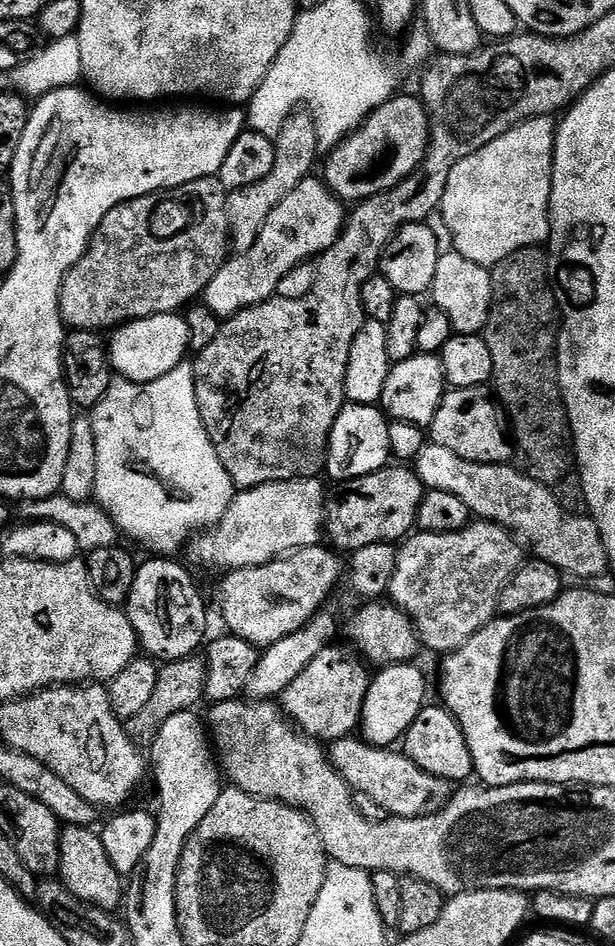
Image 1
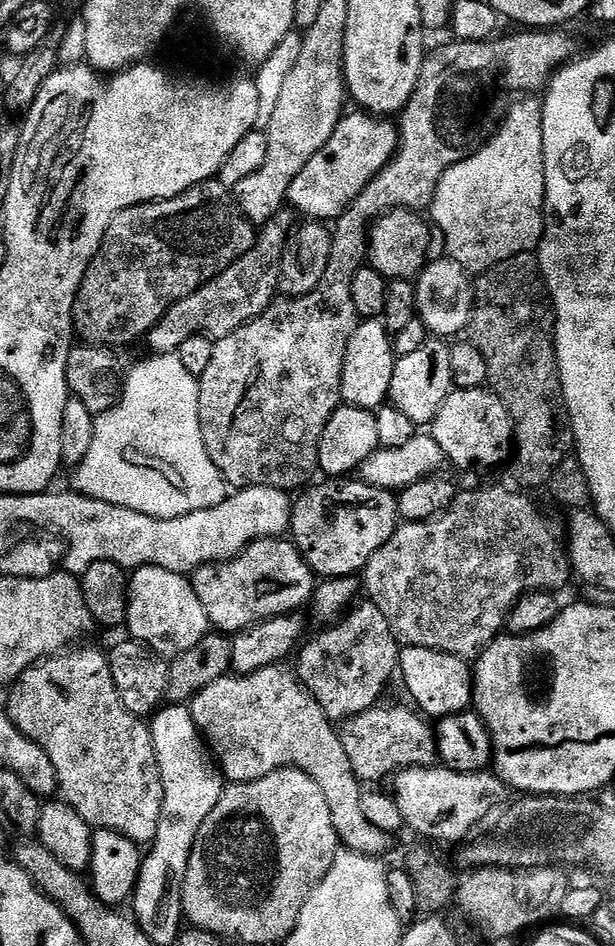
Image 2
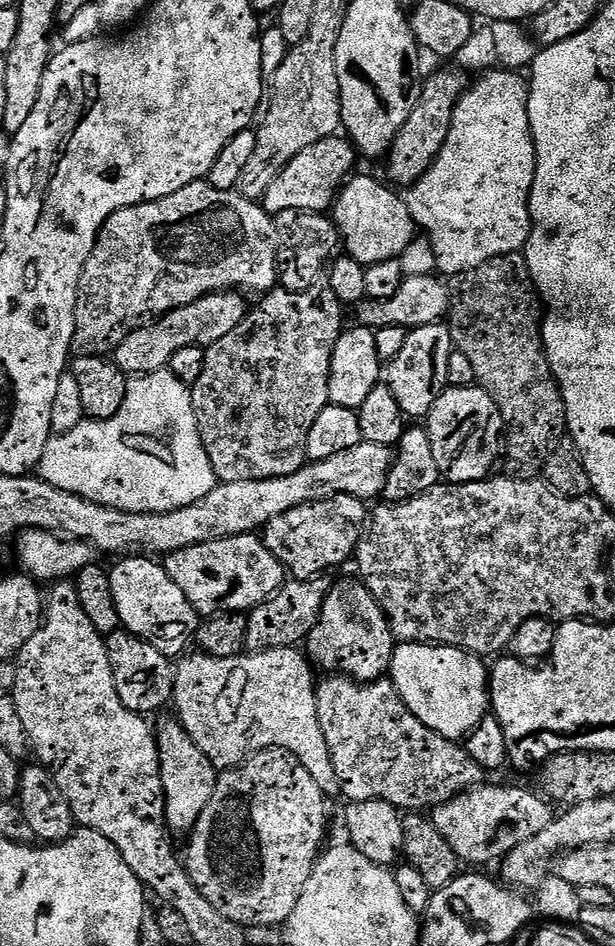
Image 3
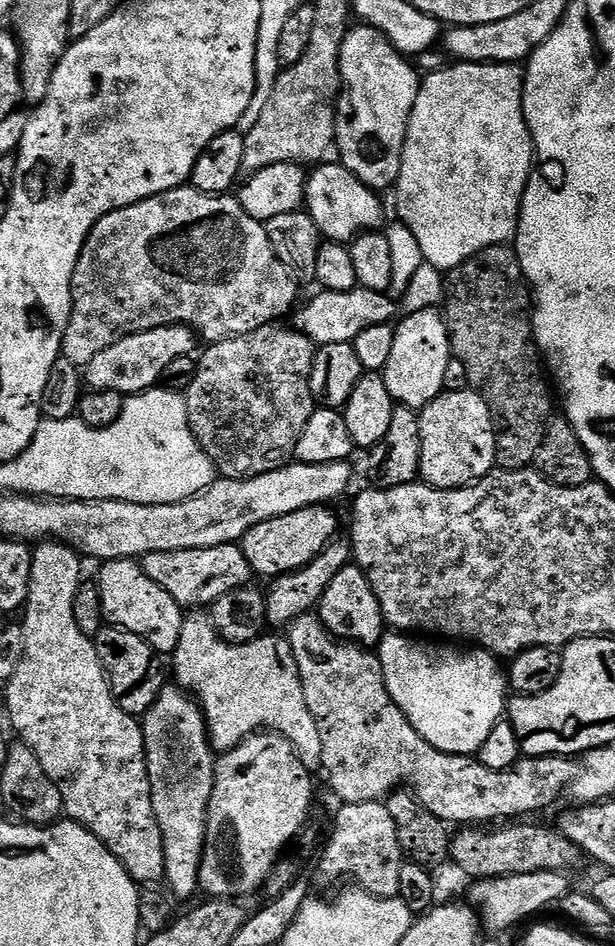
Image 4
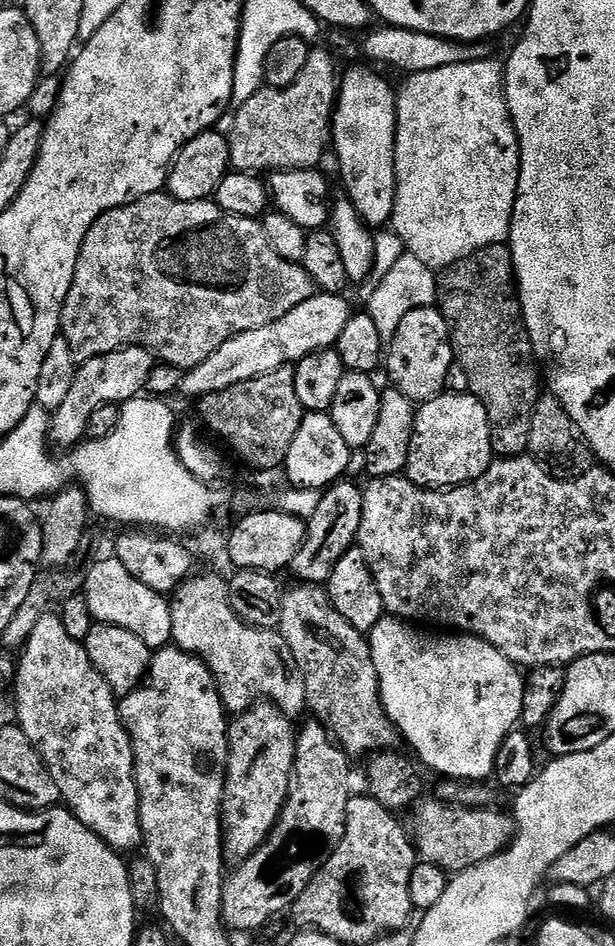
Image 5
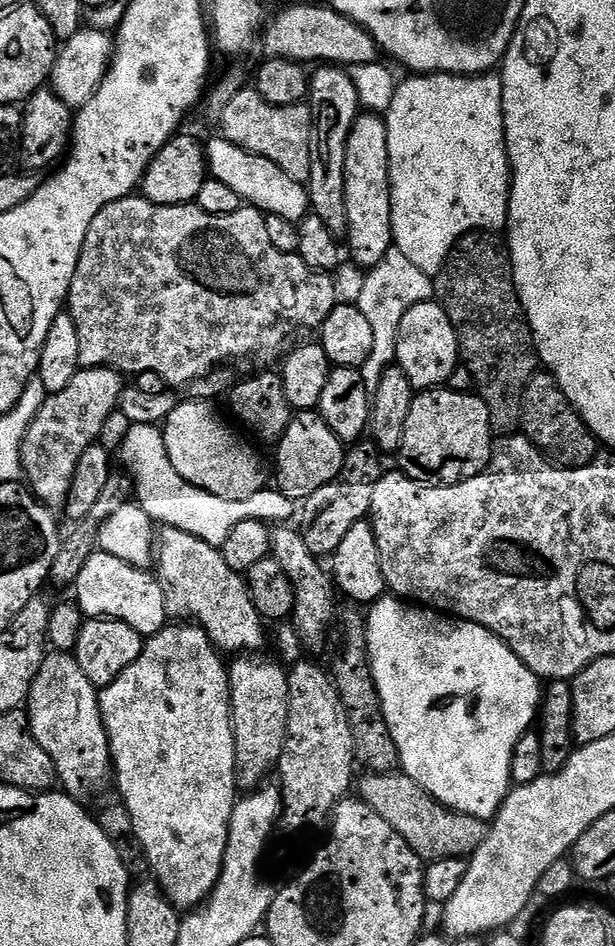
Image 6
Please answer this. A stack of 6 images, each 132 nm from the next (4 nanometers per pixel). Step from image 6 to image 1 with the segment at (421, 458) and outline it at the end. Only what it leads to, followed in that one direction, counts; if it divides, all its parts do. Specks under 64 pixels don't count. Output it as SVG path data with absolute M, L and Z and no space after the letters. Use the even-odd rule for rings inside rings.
M487 387L445 391L430 426L430 440L438 446L446 446L446 450L458 454L458 458L466 458L466 462L475 464L506 464L514 456L507 411Z

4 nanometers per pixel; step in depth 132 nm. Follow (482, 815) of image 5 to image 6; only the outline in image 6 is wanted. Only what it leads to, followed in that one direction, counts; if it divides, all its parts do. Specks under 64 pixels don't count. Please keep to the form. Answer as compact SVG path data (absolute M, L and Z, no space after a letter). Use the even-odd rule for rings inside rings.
M373 772L365 777L365 780L361 784L359 781L358 784L359 799L369 804L374 814L378 814L378 818L388 822L406 842L406 846L410 846L410 850L419 854L421 860L431 862L442 858L468 858L478 850L478 846L483 842L486 835L485 821L466 816L461 812L451 812L444 804L439 804L429 792L419 788L409 776L396 772Z

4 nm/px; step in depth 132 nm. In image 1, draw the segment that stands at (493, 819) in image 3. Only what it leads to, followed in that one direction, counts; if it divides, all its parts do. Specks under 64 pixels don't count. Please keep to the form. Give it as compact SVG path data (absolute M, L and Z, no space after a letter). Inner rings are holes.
M355 735L331 741L327 745L326 755L353 793L361 792L366 794L366 798L374 798L374 802L378 802L384 813L392 818L414 818L440 812L454 795L453 785L447 780L435 780L425 771L418 770L418 766L414 766L403 751L391 747L375 748Z

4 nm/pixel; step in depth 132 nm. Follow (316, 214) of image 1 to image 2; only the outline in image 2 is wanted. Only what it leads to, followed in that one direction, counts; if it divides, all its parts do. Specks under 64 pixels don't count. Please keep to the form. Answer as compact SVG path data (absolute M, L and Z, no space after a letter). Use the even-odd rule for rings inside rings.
M288 210L279 212L271 222L263 225L262 231L257 235L256 245L245 256L235 260L209 284L203 284L197 292L190 294L190 298L182 298L182 302L166 310L164 317L147 334L147 351L152 354L176 353L178 346L182 346L186 338L219 338L262 315L278 296L282 250L294 228L291 215L293 213Z

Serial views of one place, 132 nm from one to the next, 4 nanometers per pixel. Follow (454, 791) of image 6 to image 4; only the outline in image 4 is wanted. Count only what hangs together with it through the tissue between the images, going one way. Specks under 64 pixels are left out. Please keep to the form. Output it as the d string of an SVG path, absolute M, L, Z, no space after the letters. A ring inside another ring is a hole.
M385 634L378 645L380 669L390 698L394 698L402 714L406 714L410 726L414 726L414 730L418 730L418 734L422 734L422 738L426 738L430 746L446 754L475 757L480 751L482 742L486 742L490 730L494 730L494 726L499 724L505 715L506 672L501 661L491 652L483 650L472 650L472 653L459 652L456 648L459 647L445 646L440 642L425 642L408 634Z

